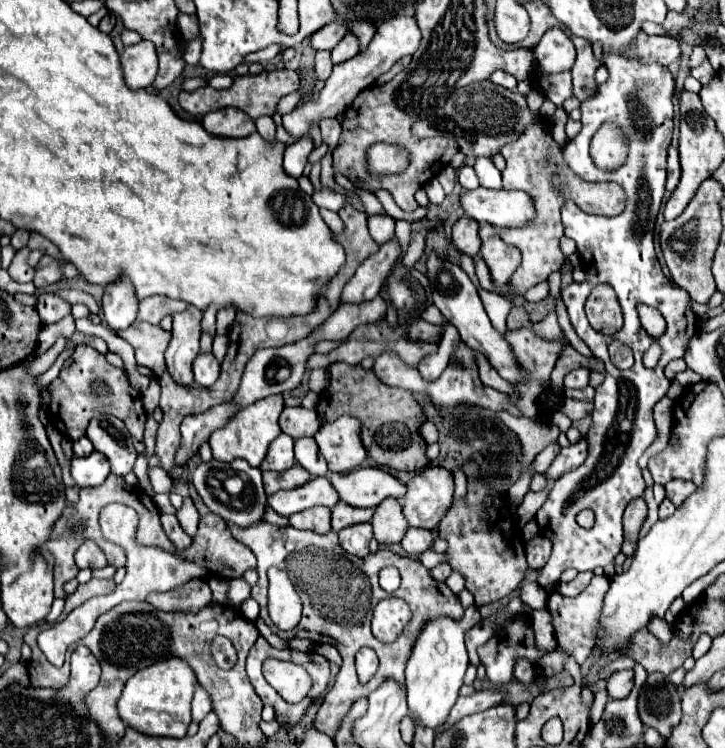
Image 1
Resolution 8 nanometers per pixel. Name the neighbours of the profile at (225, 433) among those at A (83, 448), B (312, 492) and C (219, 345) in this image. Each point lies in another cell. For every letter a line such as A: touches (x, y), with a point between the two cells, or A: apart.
A: apart
B: apart
C: apart

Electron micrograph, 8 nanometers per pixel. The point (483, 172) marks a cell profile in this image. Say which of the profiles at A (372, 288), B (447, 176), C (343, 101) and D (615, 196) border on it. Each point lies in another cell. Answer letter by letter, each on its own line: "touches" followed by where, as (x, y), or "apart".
A: apart
B: apart
C: apart
D: touches (502, 179)

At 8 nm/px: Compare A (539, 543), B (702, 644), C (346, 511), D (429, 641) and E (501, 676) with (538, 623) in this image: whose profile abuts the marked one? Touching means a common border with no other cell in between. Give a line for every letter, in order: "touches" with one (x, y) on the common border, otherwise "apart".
A: apart
B: apart
C: apart
D: apart
E: touches (542, 649)

